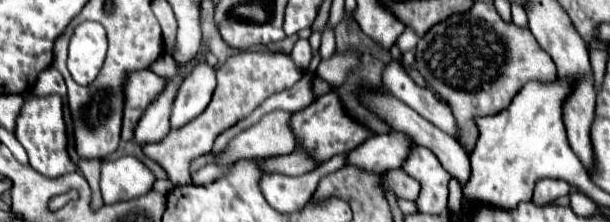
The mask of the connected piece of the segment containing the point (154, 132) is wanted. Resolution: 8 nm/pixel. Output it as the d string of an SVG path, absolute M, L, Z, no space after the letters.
M173 77L169 81L169 89L165 89L163 97L159 97L159 101L153 101L153 105L149 105L149 109L141 117L141 121L135 129L135 139L133 139L139 147L143 147L147 143L157 143L167 137L169 113L171 113L173 97L179 89L179 83L181 83L181 77Z

